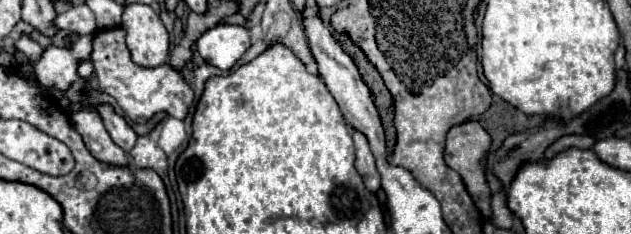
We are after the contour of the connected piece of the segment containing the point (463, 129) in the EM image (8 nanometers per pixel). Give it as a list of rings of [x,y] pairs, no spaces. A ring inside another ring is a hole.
[[[466,121],[460,125],[454,125],[448,135],[446,135],[446,145],[444,145],[444,159],[446,165],[454,171],[458,171],[458,175],[462,175],[462,181],[470,193],[470,197],[474,199],[476,207],[480,209],[480,213],[484,217],[490,215],[490,189],[486,185],[484,179],[484,167],[482,167],[482,157],[490,147],[490,135],[480,127],[478,121]]]

